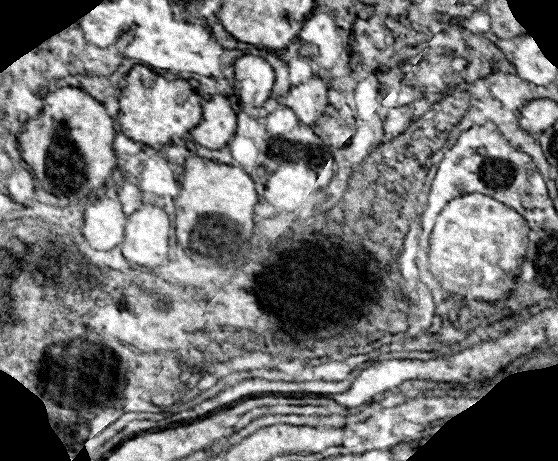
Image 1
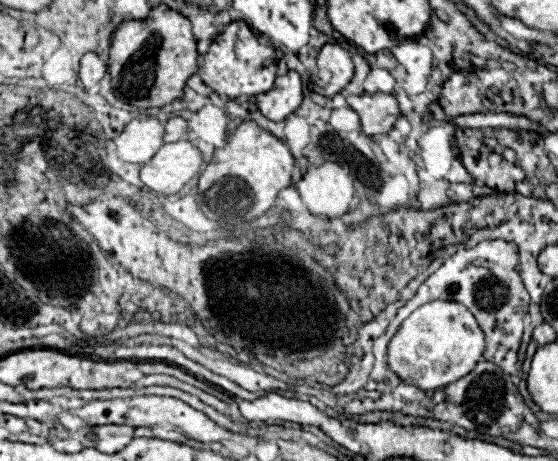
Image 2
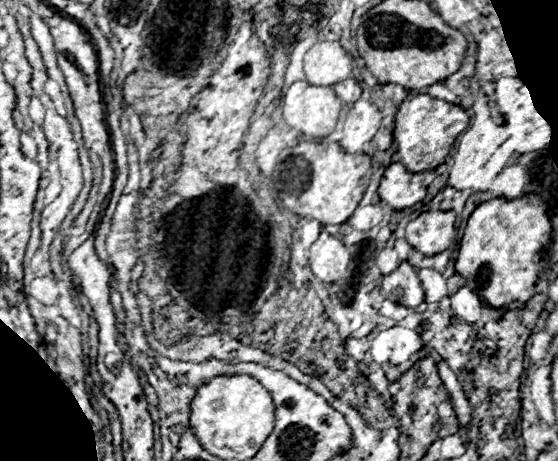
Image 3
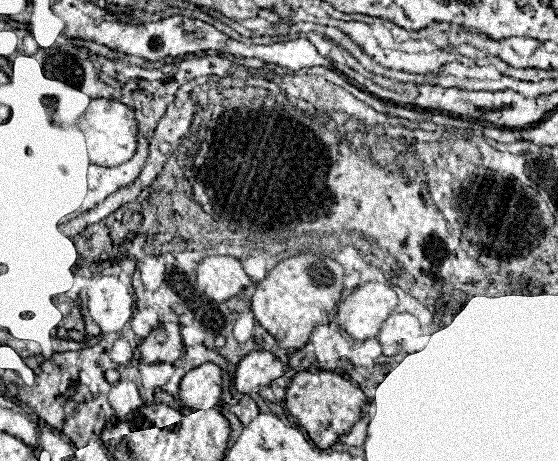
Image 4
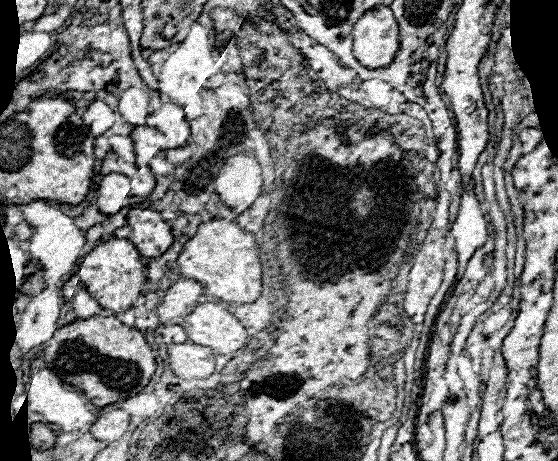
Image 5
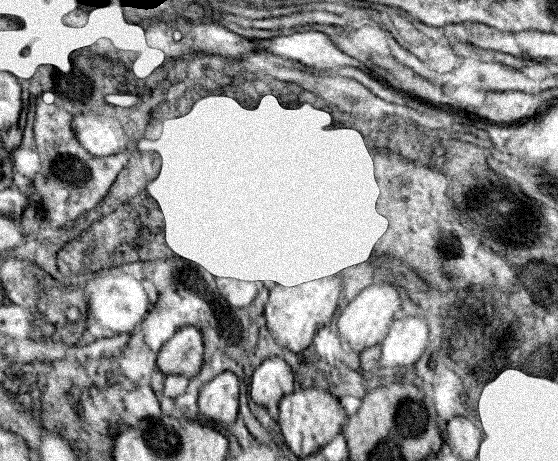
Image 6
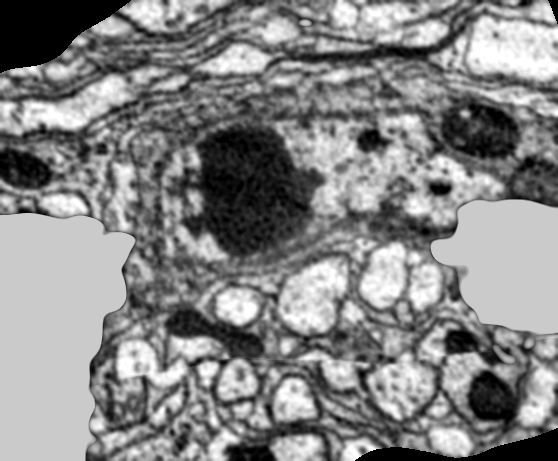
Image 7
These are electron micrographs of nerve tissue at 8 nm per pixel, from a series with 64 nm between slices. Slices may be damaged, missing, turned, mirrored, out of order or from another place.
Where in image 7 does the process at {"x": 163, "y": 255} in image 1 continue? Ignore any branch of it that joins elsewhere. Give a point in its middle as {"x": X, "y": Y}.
{"x": 384, "y": 281}

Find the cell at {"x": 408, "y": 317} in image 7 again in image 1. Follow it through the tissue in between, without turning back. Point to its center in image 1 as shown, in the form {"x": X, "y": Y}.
{"x": 131, "y": 199}

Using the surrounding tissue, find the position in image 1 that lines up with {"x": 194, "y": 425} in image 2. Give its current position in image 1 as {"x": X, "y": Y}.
{"x": 304, "y": 441}

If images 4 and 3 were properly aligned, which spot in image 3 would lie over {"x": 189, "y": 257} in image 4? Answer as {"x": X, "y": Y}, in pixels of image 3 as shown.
{"x": 324, "y": 293}

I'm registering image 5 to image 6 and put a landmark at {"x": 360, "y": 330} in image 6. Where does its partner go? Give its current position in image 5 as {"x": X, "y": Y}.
{"x": 199, "y": 323}

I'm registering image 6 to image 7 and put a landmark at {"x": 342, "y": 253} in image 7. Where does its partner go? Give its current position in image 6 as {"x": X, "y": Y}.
{"x": 336, "y": 282}

